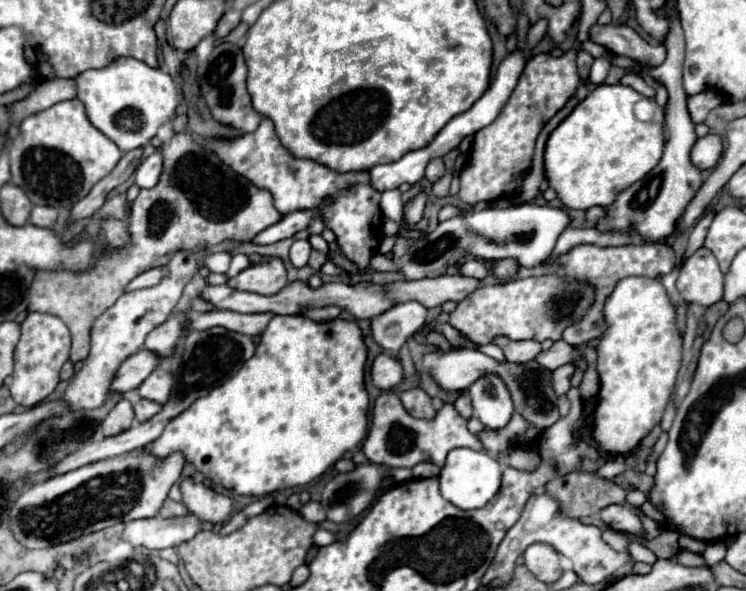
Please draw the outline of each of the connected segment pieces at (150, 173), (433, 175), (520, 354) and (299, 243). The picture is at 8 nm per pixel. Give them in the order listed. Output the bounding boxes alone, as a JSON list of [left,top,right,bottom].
[[136,152,162,188],[426,158,446,182],[496,336,540,364],[290,240,310,268]]

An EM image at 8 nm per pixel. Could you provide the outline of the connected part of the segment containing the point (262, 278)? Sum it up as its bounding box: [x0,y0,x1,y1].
[228,258,286,296]

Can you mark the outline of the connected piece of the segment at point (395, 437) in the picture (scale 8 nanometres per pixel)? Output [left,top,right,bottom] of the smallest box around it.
[362,392,484,468]

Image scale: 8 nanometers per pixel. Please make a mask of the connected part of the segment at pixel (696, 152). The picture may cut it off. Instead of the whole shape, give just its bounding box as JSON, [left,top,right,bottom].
[690,134,724,170]

